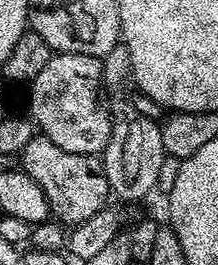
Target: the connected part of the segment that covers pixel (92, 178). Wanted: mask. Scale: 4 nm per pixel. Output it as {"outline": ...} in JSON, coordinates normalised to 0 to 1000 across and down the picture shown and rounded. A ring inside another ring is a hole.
{"outline":[[[161,509],[106,562],[96,634],[142,664],[151,691],[170,691],[170,706],[188,706],[188,721],[206,721],[206,751],[234,785],[229,815],[294,853],[390,842],[390,826],[427,826],[427,811],[459,804],[495,770],[500,717],[472,611],[431,577],[298,570],[220,517]]]}

